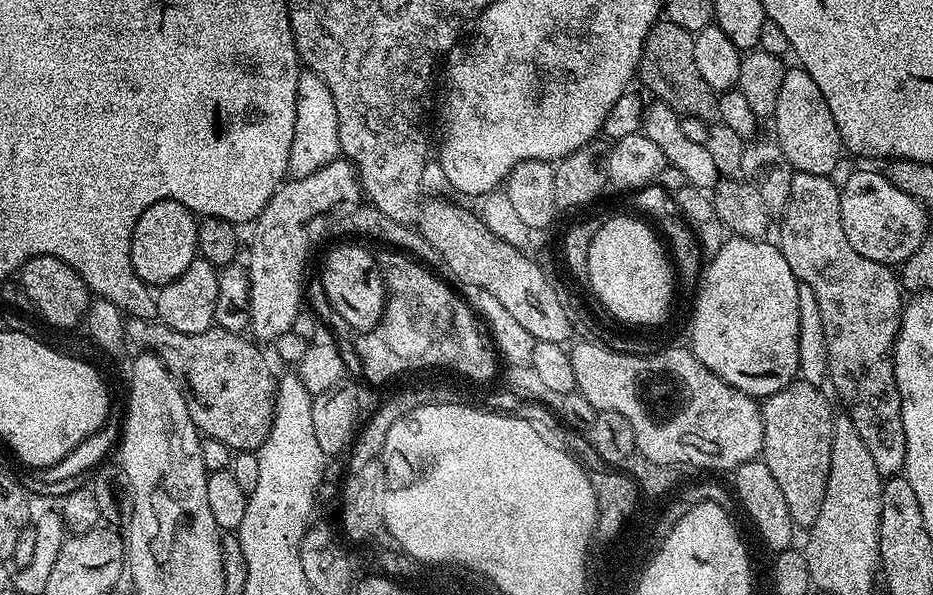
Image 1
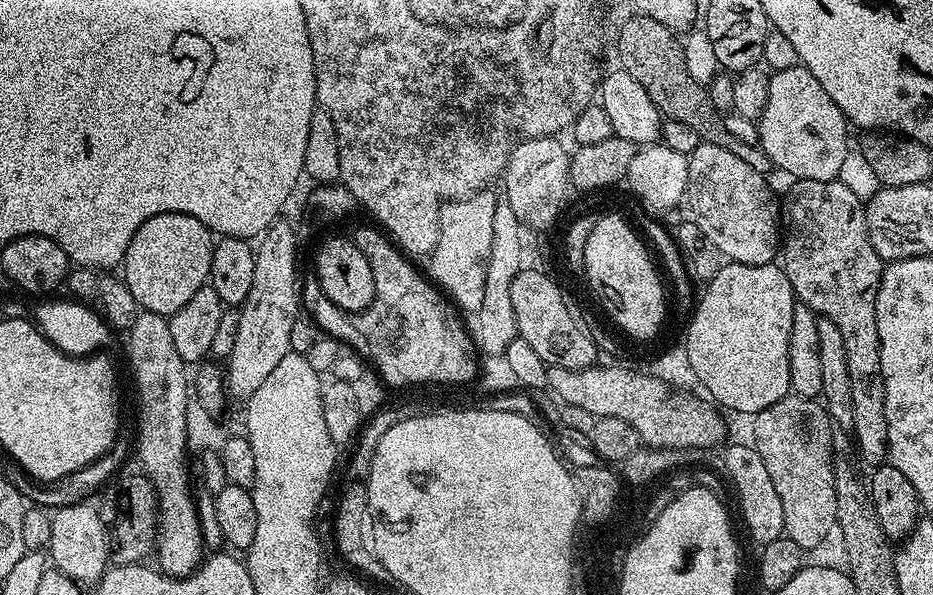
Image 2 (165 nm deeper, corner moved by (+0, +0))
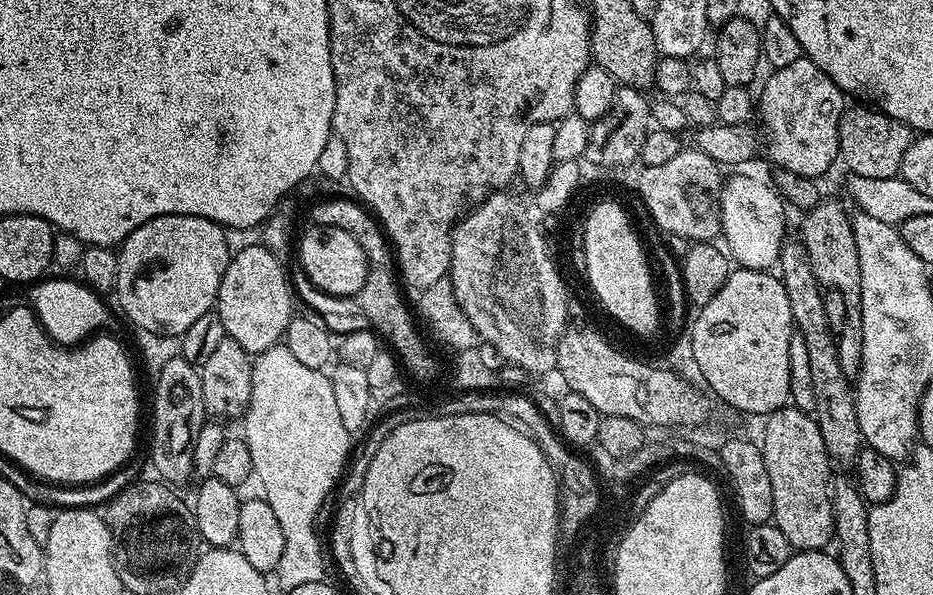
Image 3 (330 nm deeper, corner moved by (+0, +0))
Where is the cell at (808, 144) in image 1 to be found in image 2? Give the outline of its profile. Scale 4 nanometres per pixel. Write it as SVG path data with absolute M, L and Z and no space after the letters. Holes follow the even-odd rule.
M803 66L772 72L768 78L766 110L759 121L759 147L777 169L789 172L796 180L834 180L842 170L842 161L850 151L850 125L842 110L822 90L818 78Z

